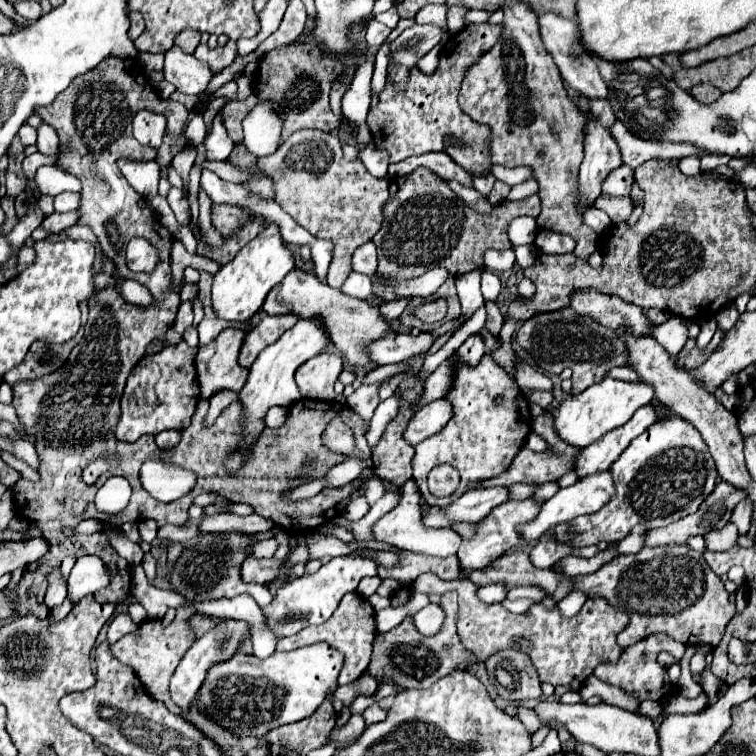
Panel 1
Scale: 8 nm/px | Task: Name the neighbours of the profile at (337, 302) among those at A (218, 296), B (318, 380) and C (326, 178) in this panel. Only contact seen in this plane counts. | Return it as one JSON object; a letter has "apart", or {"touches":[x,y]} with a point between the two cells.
{"A":{"touches":[274,287]},"B":{"touches":[340,354]},"C":{"touches":[331,286]}}

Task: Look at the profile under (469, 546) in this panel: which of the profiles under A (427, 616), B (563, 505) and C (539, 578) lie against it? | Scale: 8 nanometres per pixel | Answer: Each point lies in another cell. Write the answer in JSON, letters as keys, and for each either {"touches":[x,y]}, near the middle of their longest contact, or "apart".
{"A":"apart","B":{"touches":[525,522]},"C":{"touches":[492,561]}}

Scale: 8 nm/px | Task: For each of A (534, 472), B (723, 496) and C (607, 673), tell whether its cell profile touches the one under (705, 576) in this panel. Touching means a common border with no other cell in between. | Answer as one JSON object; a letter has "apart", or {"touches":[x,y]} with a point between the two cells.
{"A":"apart","B":{"touches":[666,544]},"C":{"touches":[675,640]}}

